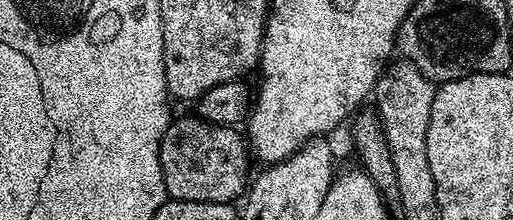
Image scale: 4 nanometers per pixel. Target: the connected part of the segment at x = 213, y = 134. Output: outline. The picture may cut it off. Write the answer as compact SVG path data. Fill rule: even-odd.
M175 117L160 144L160 168L167 195L176 202L229 202L241 199L248 186L246 173L252 151L243 131L233 126L214 126L203 118Z

